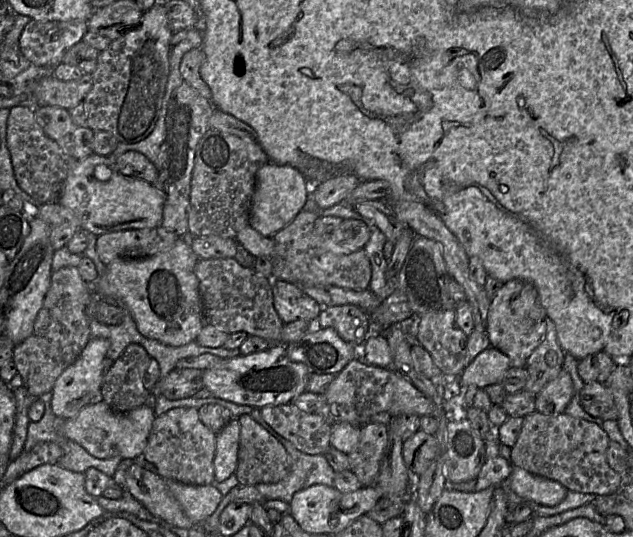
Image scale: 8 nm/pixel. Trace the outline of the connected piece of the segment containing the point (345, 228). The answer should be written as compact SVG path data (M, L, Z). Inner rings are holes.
M343 219L341 224L329 233L326 247L335 254L348 255L363 249L369 238L370 230L363 221Z

